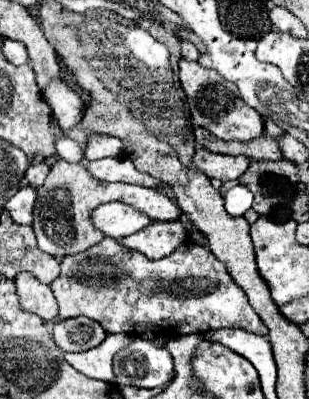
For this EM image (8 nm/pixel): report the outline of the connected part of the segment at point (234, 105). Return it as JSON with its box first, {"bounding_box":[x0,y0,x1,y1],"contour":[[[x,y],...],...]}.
{"bounding_box":[178,59,264,141],"contour":[[[180,59],[178,67],[180,67],[180,83],[186,93],[190,115],[196,125],[208,129],[212,135],[226,139],[226,141],[230,141],[230,139],[252,141],[262,135],[262,131],[264,131],[262,115],[244,103],[236,85],[232,85],[230,81],[224,81],[224,77],[220,77],[220,73],[216,73],[214,69],[202,67],[198,61]]]}

